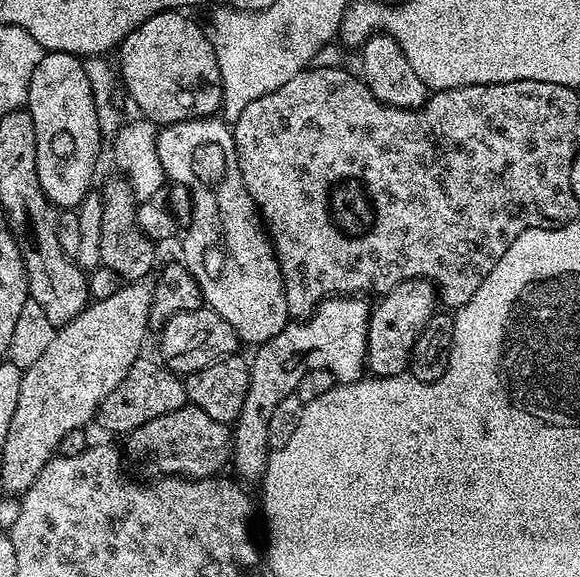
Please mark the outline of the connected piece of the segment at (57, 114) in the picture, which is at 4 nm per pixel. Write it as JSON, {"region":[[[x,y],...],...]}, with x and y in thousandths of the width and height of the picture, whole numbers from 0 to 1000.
{"region":[[[110,88],[79,90],[50,140],[43,185],[53,194],[64,231],[64,307],[78,341],[103,362],[134,360],[159,329],[174,246],[143,102]]]}

